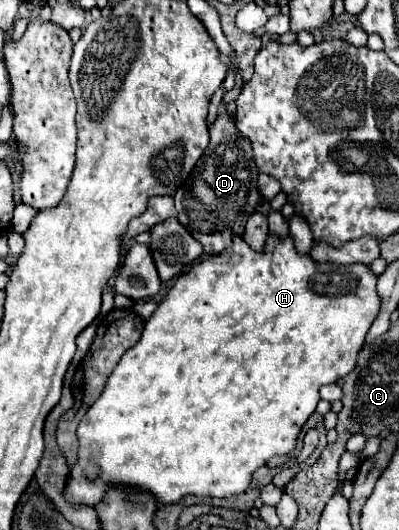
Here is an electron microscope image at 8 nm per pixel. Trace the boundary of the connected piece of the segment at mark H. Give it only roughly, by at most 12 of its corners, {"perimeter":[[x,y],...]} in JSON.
{"perimeter":[[241,237],[77,427],[65,501],[243,493],[355,367],[377,277]]}

